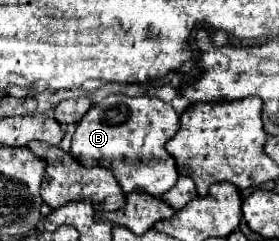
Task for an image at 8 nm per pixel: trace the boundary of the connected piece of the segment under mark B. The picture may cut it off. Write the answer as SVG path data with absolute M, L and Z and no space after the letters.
M110 95L96 103L78 123L72 137L72 155L84 167L112 169L124 193L148 191L150 195L164 195L178 181L178 167L166 151L168 139L180 129L180 119L174 107L156 97L124 97Z

